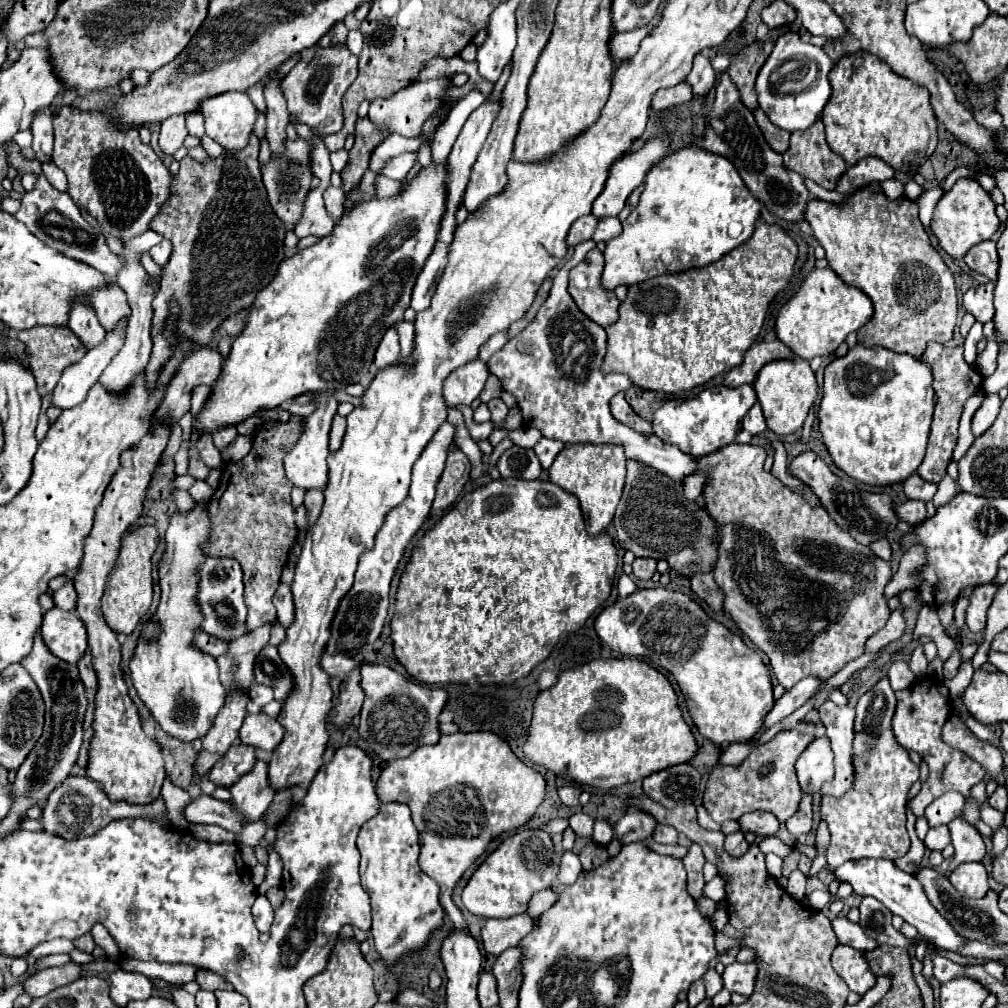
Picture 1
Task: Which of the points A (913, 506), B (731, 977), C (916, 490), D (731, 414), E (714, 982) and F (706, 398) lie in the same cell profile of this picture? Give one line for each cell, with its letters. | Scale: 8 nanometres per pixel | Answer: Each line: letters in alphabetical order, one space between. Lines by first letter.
A
B
C
D F
E

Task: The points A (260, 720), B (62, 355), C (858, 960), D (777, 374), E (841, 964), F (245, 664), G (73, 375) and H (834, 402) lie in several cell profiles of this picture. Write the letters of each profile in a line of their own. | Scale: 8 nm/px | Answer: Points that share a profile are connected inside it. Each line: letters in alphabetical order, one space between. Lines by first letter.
A
B
C E
D
F
G
H

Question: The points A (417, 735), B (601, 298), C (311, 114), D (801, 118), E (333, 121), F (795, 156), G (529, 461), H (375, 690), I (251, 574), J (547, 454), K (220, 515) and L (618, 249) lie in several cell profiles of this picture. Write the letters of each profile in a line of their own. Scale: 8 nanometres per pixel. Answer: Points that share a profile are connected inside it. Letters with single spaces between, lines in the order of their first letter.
A H
B
C E
D
F
G
I K
J
L

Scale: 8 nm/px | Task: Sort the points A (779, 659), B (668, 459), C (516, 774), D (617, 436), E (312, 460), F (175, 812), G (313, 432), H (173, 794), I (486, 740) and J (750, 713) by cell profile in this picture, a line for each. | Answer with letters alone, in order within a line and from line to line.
A
B D
C I
E G
F H
J

